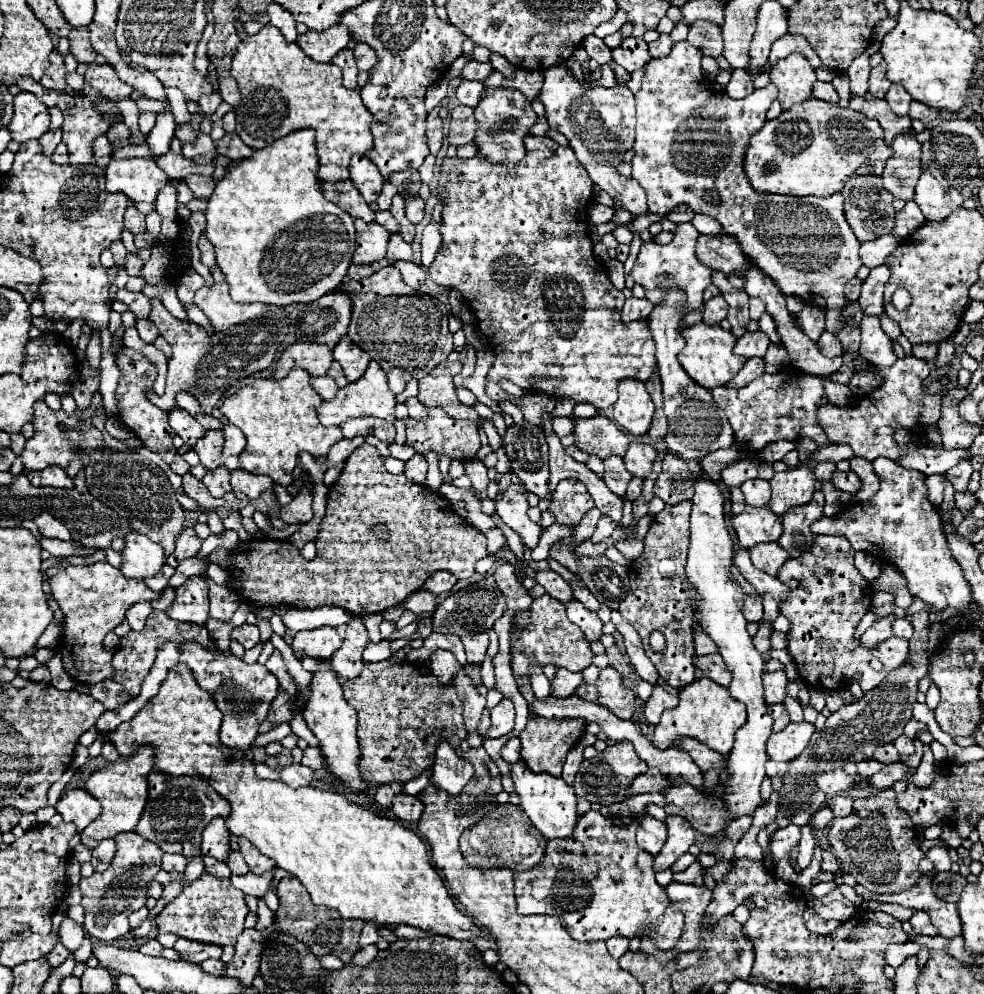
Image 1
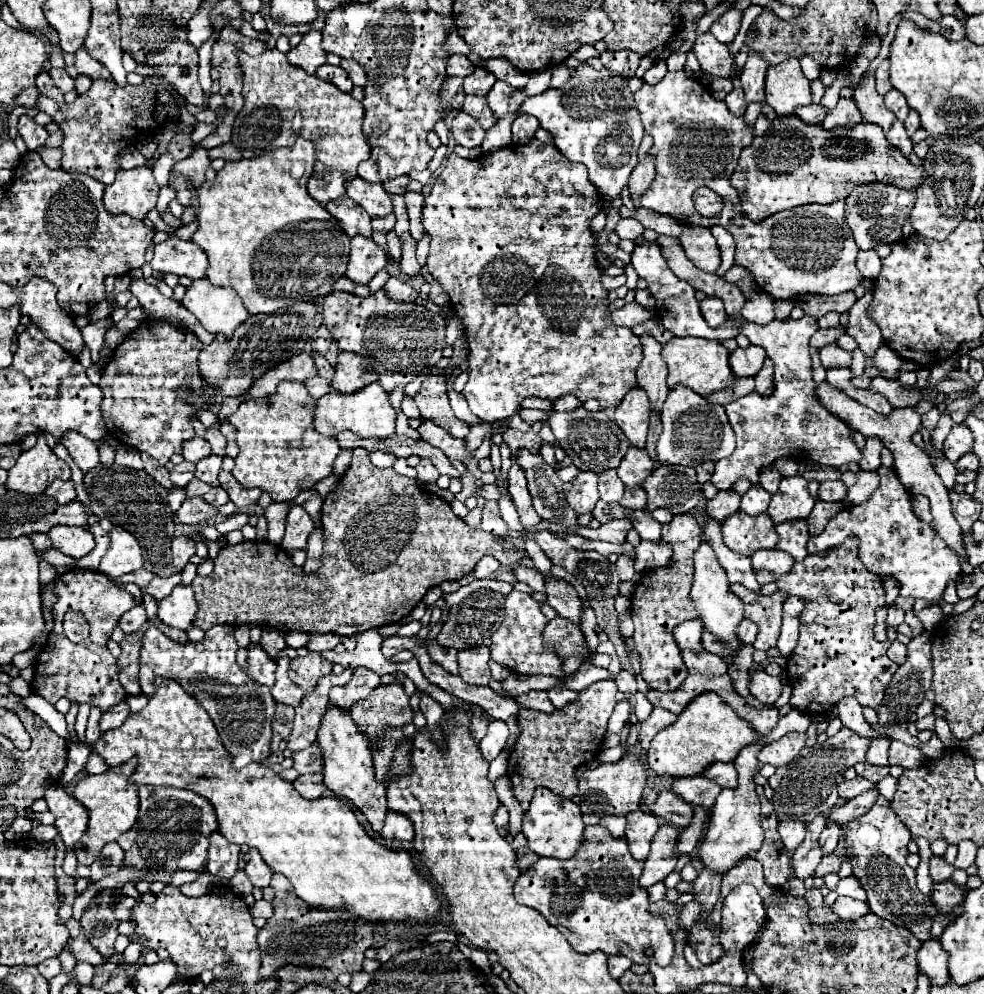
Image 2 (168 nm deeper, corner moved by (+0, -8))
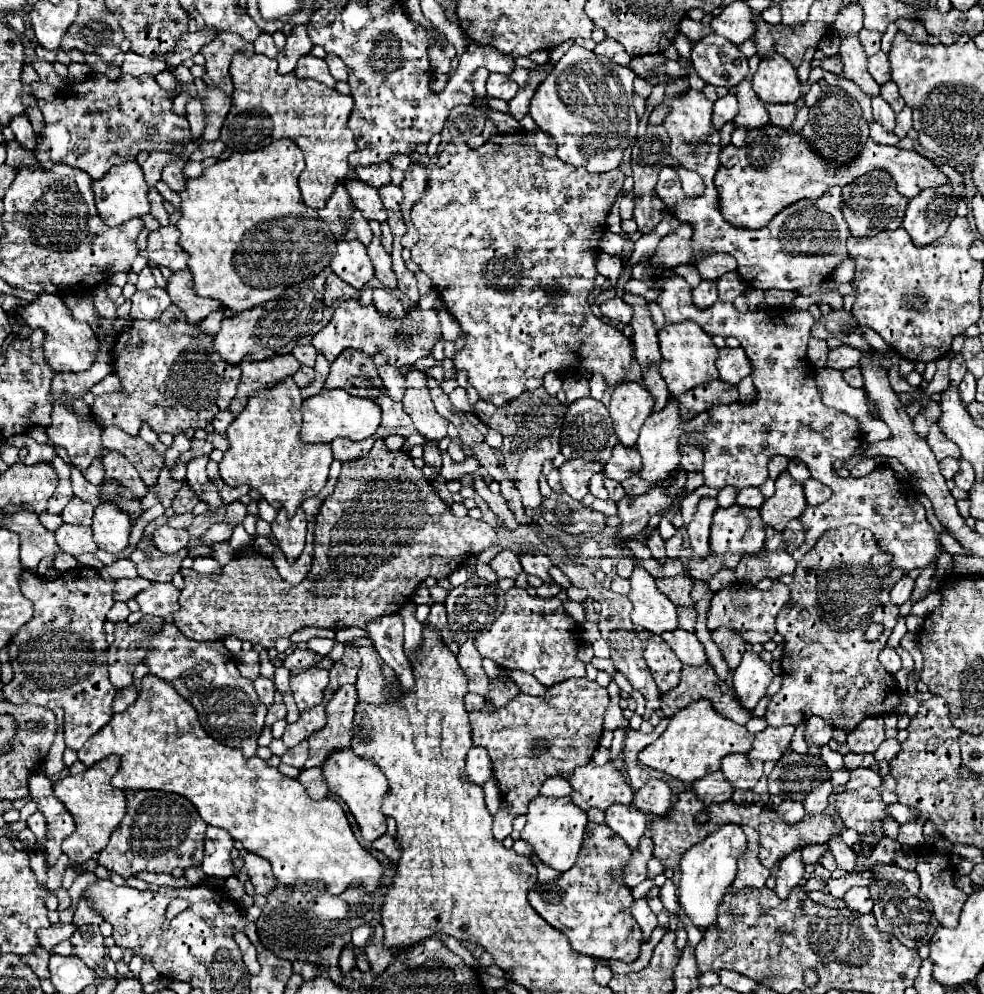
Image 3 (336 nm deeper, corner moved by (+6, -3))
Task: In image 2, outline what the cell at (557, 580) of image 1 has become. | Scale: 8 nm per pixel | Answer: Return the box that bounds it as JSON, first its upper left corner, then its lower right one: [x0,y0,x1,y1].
[511,565,545,593]

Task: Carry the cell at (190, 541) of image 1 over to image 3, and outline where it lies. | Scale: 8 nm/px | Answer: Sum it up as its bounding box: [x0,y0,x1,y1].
[153,526,189,554]

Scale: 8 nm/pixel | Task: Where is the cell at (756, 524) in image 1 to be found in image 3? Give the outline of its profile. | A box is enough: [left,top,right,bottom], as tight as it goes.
[711,508,765,554]

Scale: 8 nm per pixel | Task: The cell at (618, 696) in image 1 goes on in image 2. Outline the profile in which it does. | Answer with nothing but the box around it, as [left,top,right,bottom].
[507,679,617,813]

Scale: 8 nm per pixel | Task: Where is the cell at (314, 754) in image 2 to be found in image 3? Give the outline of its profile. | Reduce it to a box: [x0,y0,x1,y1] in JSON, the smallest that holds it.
[281,740,309,770]

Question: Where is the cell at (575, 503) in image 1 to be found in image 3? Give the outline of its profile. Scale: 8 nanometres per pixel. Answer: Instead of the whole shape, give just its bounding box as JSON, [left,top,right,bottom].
[559,458,603,502]

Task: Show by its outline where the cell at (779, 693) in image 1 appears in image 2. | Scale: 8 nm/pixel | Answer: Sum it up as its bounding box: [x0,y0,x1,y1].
[749,669,783,705]

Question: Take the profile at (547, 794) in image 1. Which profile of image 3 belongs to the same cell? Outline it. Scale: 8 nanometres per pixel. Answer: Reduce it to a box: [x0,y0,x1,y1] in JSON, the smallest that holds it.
[521,796,587,872]

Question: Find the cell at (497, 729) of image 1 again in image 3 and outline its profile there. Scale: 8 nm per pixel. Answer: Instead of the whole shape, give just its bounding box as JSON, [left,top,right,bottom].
[465,746,491,784]

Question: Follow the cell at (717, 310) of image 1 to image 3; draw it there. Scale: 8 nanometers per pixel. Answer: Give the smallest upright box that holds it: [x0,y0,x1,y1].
[693,280,717,310]

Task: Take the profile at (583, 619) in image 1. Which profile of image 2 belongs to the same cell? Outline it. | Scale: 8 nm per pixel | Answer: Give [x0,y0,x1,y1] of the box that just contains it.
[545,577,581,623]

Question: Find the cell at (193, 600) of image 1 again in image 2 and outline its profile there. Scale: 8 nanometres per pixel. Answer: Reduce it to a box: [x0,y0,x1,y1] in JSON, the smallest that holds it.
[157,585,197,631]

